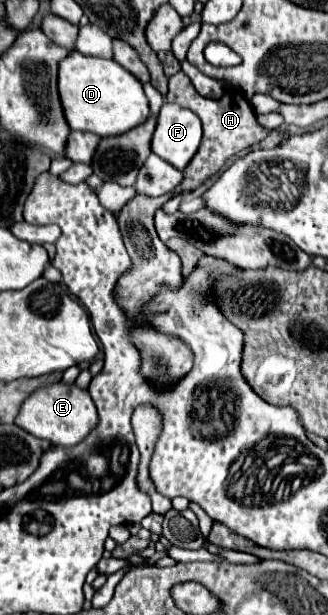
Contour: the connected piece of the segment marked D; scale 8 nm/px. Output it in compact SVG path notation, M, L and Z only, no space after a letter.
M71 53L59 63L59 95L73 131L91 131L99 137L123 135L149 117L149 103L141 81L113 59Z

